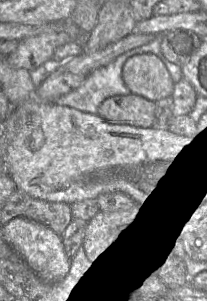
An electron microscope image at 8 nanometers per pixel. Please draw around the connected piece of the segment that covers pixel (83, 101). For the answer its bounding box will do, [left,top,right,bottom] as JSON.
[52,33,183,114]

